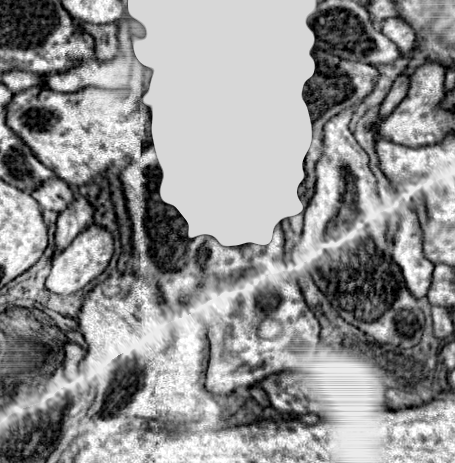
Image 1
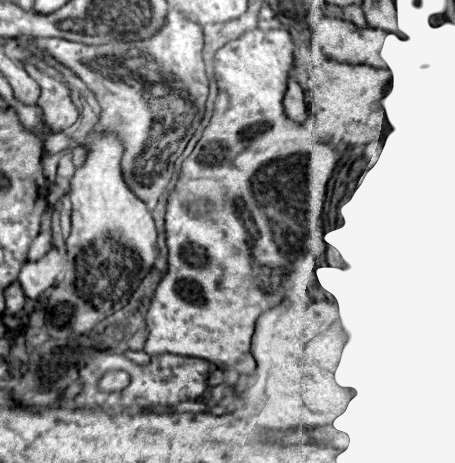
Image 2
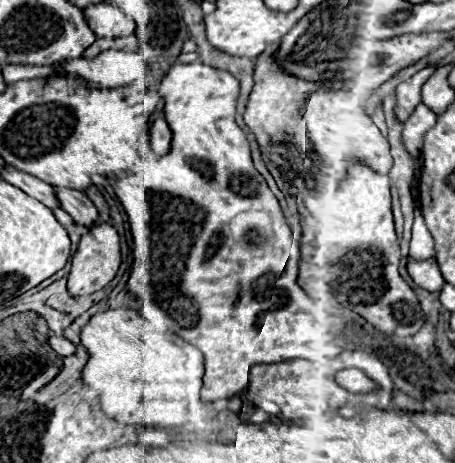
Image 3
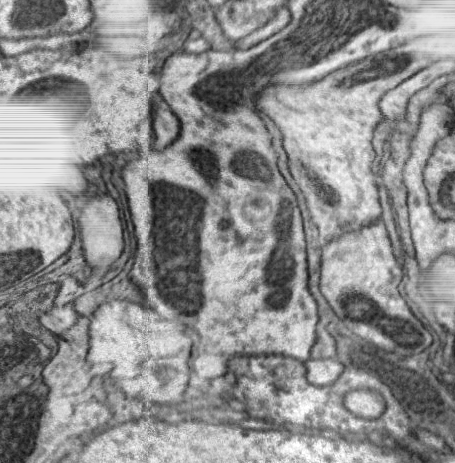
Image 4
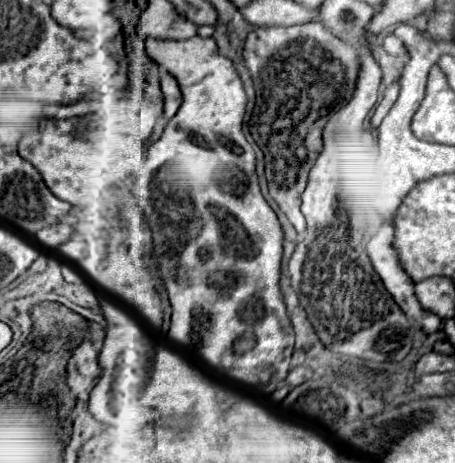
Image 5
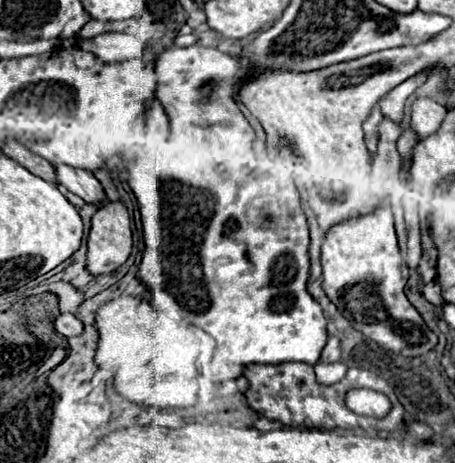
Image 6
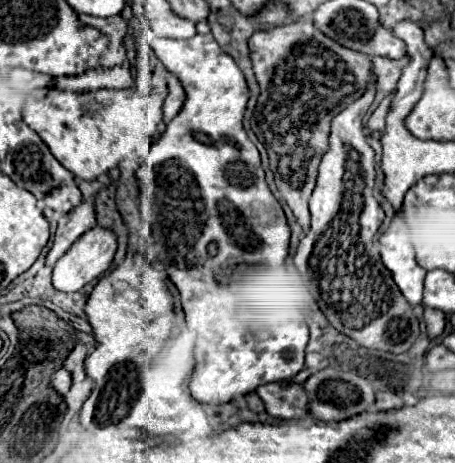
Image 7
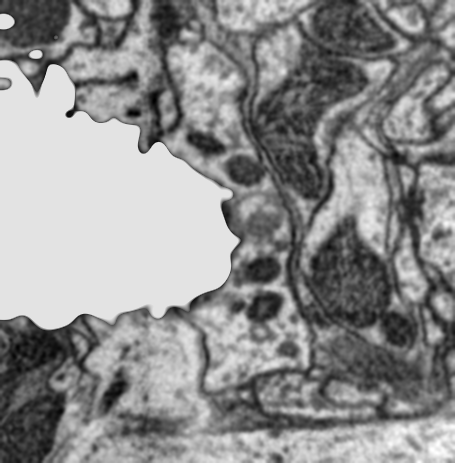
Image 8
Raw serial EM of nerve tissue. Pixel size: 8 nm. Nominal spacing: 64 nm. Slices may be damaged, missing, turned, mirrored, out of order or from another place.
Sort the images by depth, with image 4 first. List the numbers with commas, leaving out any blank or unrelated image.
4, 6, 3, 2, 8, 1, 7, 5

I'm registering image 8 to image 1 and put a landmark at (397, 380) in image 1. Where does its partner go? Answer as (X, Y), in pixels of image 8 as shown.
(389, 385)

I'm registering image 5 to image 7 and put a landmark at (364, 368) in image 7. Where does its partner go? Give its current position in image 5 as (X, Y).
(354, 378)

